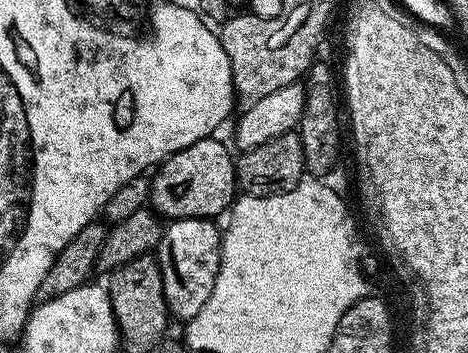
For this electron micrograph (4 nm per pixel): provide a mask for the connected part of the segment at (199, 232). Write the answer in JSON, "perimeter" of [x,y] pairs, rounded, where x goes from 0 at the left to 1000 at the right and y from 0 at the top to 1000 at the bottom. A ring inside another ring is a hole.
{"perimeter":[[[382,615],[365,623],[346,652],[346,674],[333,708],[342,779],[350,790],[350,847],[365,901],[382,898],[389,915],[427,892],[427,870],[444,858],[444,836],[453,836],[453,813],[462,813],[462,779],[474,742],[476,652],[464,649],[455,623],[436,615]]]}

